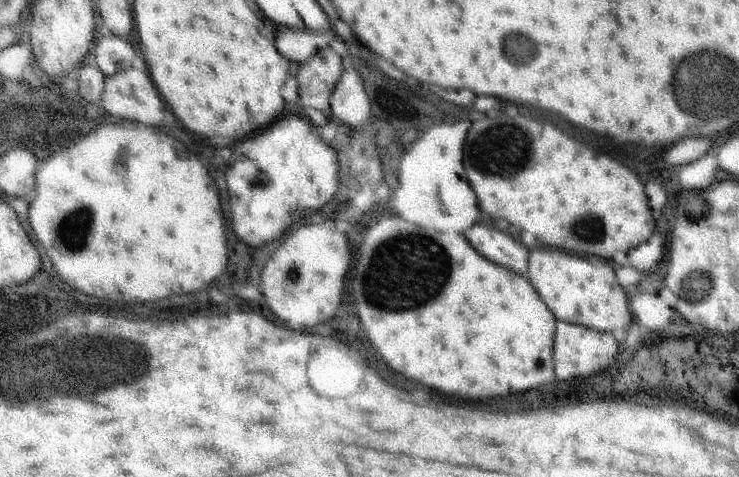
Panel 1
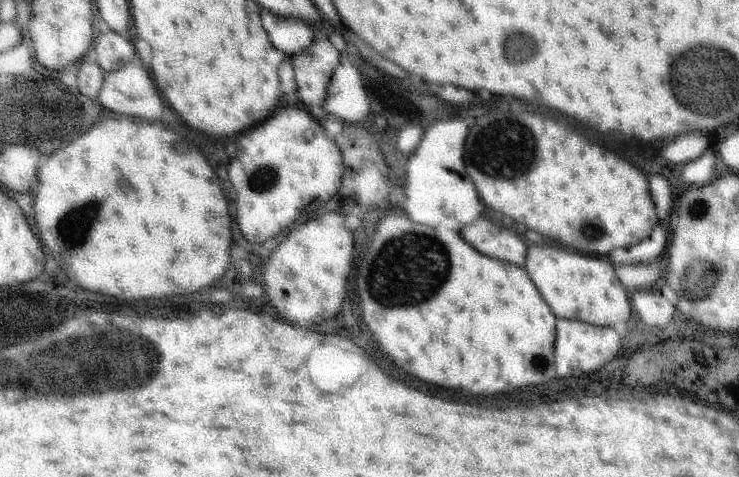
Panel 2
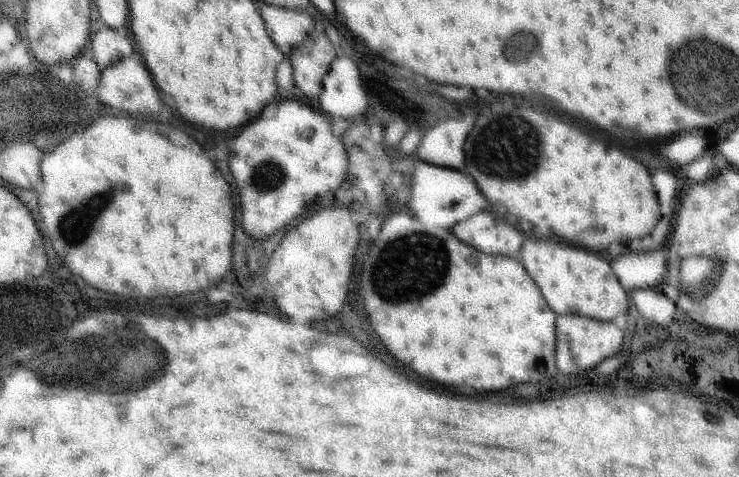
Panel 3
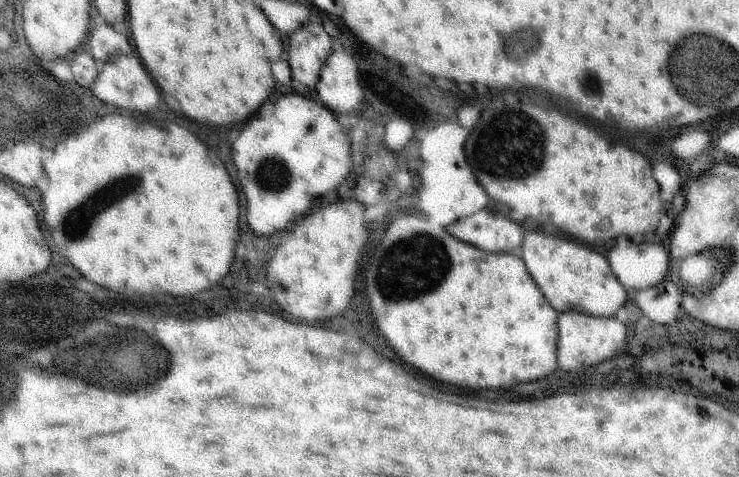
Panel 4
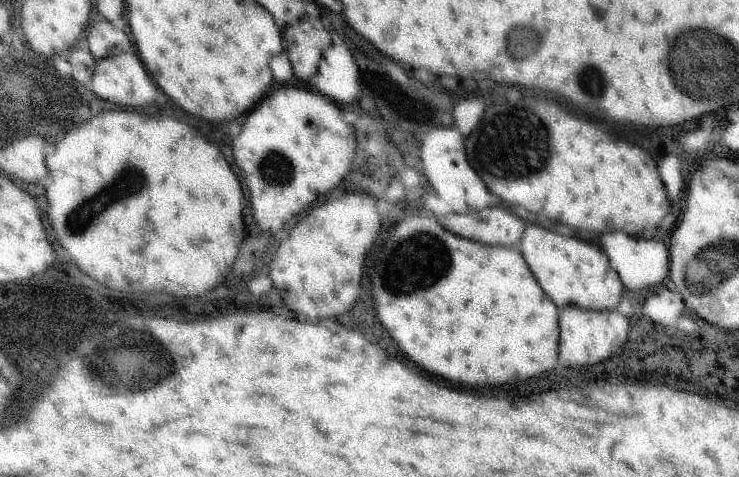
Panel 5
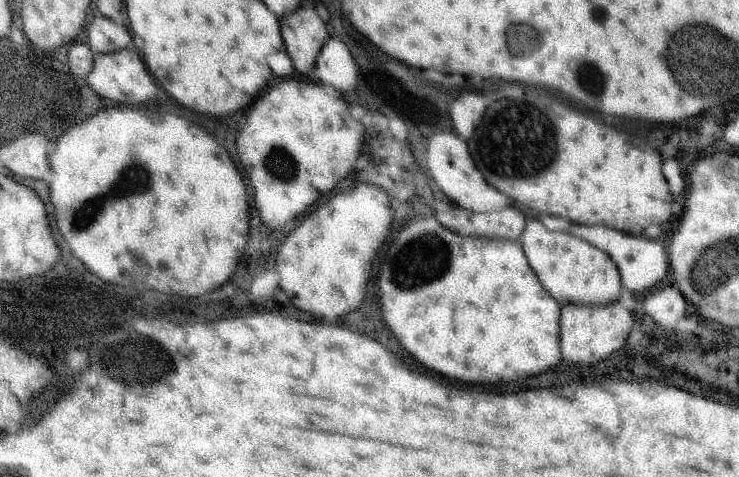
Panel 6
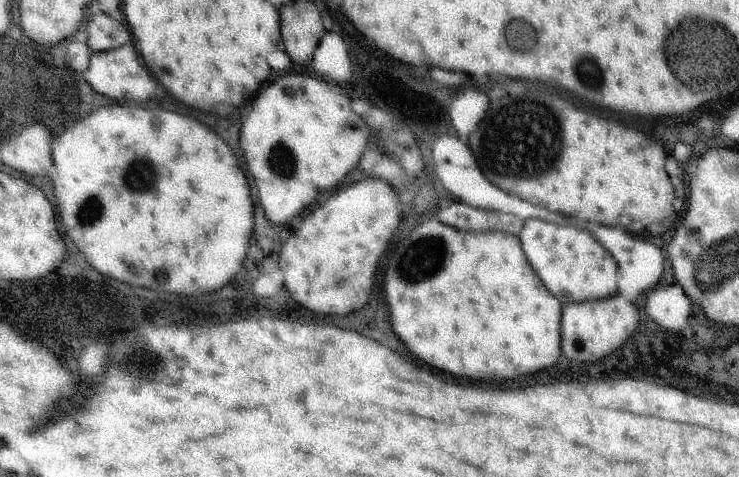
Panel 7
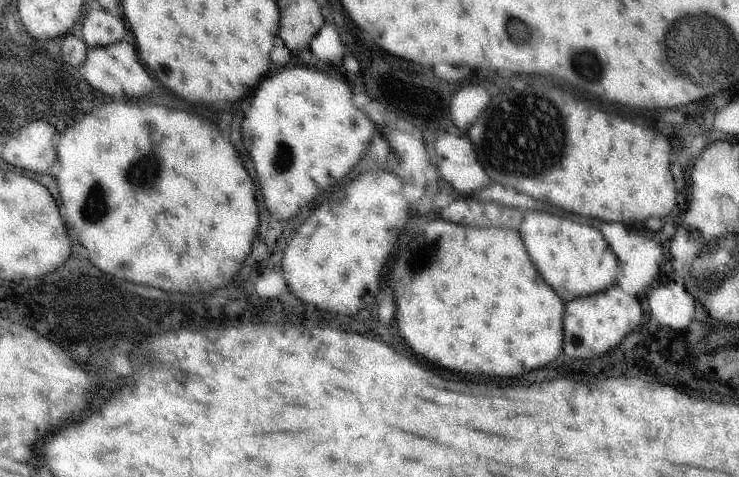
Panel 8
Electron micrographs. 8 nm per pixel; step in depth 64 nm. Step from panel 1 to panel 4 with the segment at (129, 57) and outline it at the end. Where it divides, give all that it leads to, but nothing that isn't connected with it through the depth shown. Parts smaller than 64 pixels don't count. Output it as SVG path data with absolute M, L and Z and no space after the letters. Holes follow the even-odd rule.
M99 22L99 26L93 28L93 32L89 34L89 42L85 46L99 66L117 60L119 56L131 54L131 46L127 38L119 34L119 28L113 28L105 22Z

